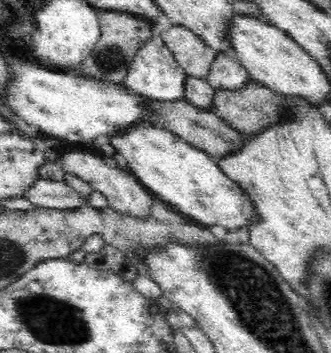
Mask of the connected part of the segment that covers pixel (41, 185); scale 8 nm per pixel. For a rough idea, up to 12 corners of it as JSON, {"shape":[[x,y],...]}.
{"shape":[[39,177],[23,196],[35,207],[88,204],[63,179]]}

